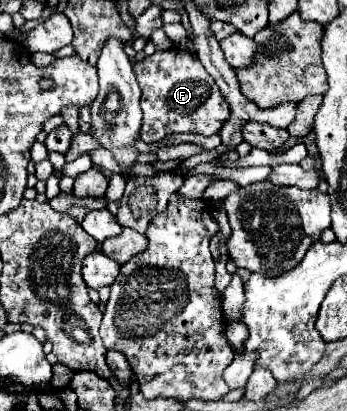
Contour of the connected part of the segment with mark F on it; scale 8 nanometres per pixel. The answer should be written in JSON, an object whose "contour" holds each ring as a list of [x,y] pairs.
{"contour":[[[172,46],[170,50],[154,52],[144,60],[134,64],[134,72],[138,84],[142,88],[142,128],[140,138],[148,144],[160,142],[168,134],[204,134],[212,136],[218,134],[222,124],[228,116],[228,104],[222,96],[220,88],[216,86],[214,78],[202,68],[202,62],[196,54]]]}

